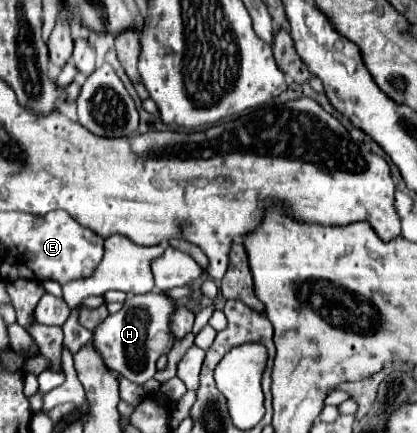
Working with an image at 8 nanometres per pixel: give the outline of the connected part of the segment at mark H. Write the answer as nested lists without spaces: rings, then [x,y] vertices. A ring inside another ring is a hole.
[[[147,292],[147,294],[127,294],[123,308],[115,314],[109,314],[93,332],[93,344],[101,352],[105,364],[117,374],[125,376],[135,384],[145,384],[155,376],[155,362],[159,356],[169,354],[171,346],[183,338],[193,326],[195,314],[189,312],[183,304],[177,310],[177,302],[165,292]],[[179,312],[177,316],[173,316]],[[173,316],[173,330],[171,330]]]

